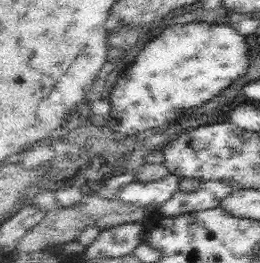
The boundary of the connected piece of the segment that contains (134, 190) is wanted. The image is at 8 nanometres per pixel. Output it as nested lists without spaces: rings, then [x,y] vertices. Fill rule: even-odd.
[[[173,173],[152,183],[135,180],[122,188],[121,196],[125,202],[135,202],[140,206],[153,202],[156,208],[160,208],[181,190],[181,180],[179,175]]]

